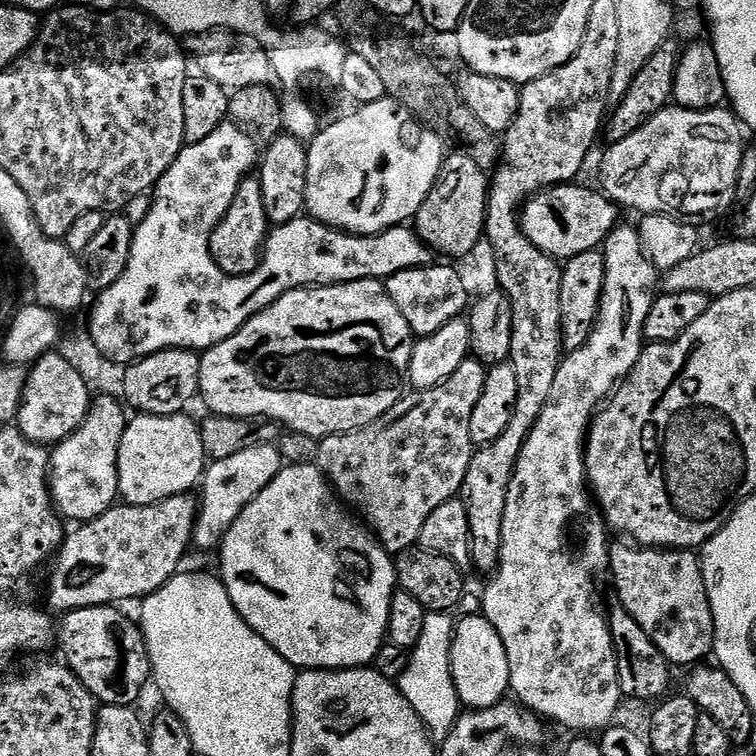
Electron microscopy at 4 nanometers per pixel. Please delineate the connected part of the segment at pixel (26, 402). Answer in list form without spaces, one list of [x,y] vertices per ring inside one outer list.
[[[50,351],[42,358],[38,358],[27,373],[24,382],[24,397],[20,403],[20,409],[16,412],[15,427],[19,428],[26,438],[30,438],[30,442],[45,446],[58,445],[66,438],[70,438],[82,426],[88,416],[88,411],[92,409],[93,399],[93,391],[88,388],[82,376],[78,374],[78,370],[70,362],[66,362],[60,352]]]

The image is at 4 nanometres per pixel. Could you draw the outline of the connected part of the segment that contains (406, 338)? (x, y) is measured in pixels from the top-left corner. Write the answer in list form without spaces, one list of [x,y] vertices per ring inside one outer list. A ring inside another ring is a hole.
[[[359,280],[349,284],[328,284],[324,288],[292,289],[283,299],[274,302],[270,308],[264,308],[254,318],[247,320],[233,336],[218,342],[199,357],[198,396],[201,401],[204,399],[205,406],[209,408],[207,411],[214,416],[229,416],[253,422],[259,421],[259,416],[265,416],[266,419],[277,420],[278,423],[285,424],[286,427],[293,428],[304,436],[316,436],[315,438],[333,436],[335,432],[353,432],[383,419],[405,395],[415,341],[416,338],[410,330],[410,322],[402,318],[402,310],[394,306],[394,298],[390,298],[387,287],[381,281]]]

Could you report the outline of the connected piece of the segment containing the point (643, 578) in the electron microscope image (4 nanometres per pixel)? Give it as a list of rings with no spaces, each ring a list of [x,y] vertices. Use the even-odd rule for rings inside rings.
[[[628,542],[611,549],[610,577],[620,595],[619,607],[625,608],[650,634],[654,646],[662,650],[669,664],[696,666],[704,655],[712,652],[714,642],[714,614],[702,578],[700,557],[692,550],[641,548]]]

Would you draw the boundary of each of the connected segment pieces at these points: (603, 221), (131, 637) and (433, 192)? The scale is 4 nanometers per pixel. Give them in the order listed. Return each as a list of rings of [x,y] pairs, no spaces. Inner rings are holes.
[[[576,182],[566,183],[538,192],[524,204],[519,217],[528,241],[556,262],[567,262],[578,254],[597,251],[621,219],[621,209],[603,191],[596,189],[595,192],[592,188],[579,188],[578,185]]]
[[[103,604],[93,608],[75,608],[72,612],[63,613],[58,620],[58,648],[60,644],[60,652],[64,655],[61,656],[63,663],[78,677],[82,686],[90,690],[96,701],[101,705],[126,707],[135,705],[135,700],[143,694],[144,687],[147,684],[149,687],[152,680],[152,663],[139,623],[133,617],[131,620],[130,617],[123,616],[120,610],[119,607]]]
[[[456,150],[453,156],[451,153],[445,159],[439,180],[436,181],[426,198],[426,202],[422,202],[422,206],[414,217],[414,227],[417,234],[420,235],[420,240],[428,245],[433,253],[440,255],[441,252],[444,256],[459,258],[474,249],[475,244],[482,239],[482,218],[488,212],[489,183],[489,173],[482,166],[478,166],[478,162],[474,162],[474,158],[470,158],[467,152]]]

